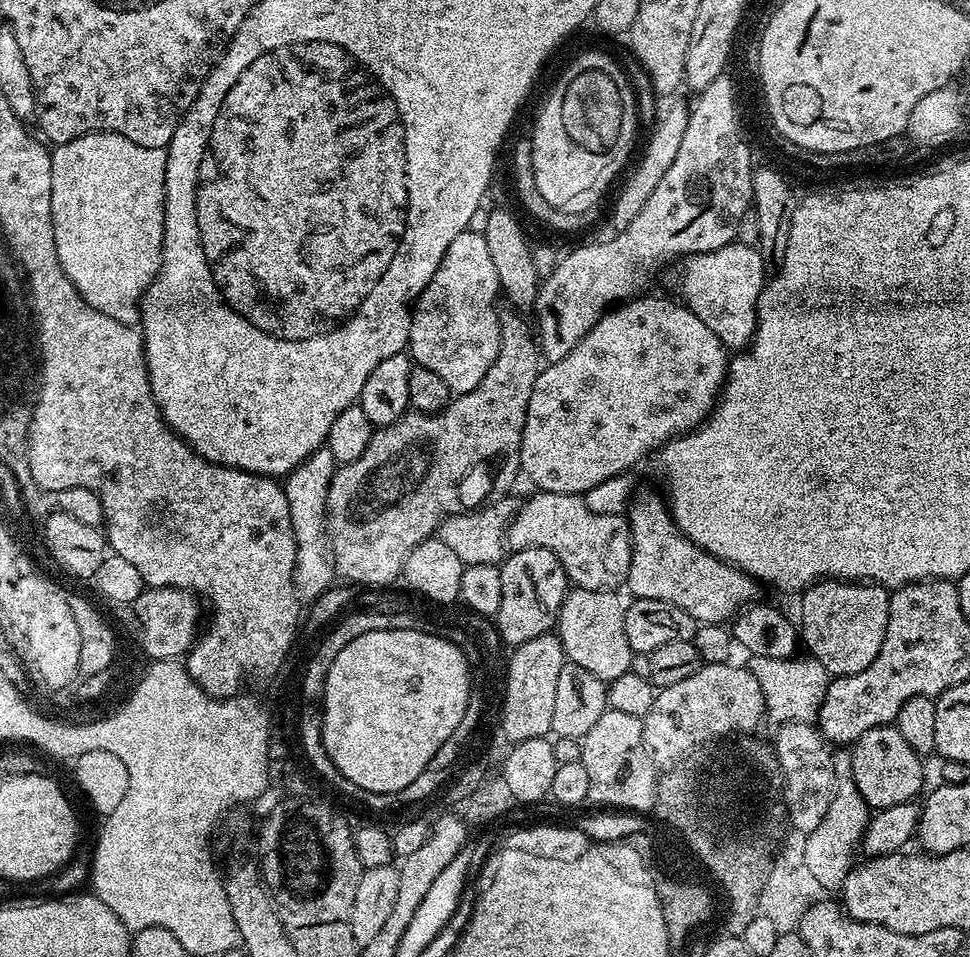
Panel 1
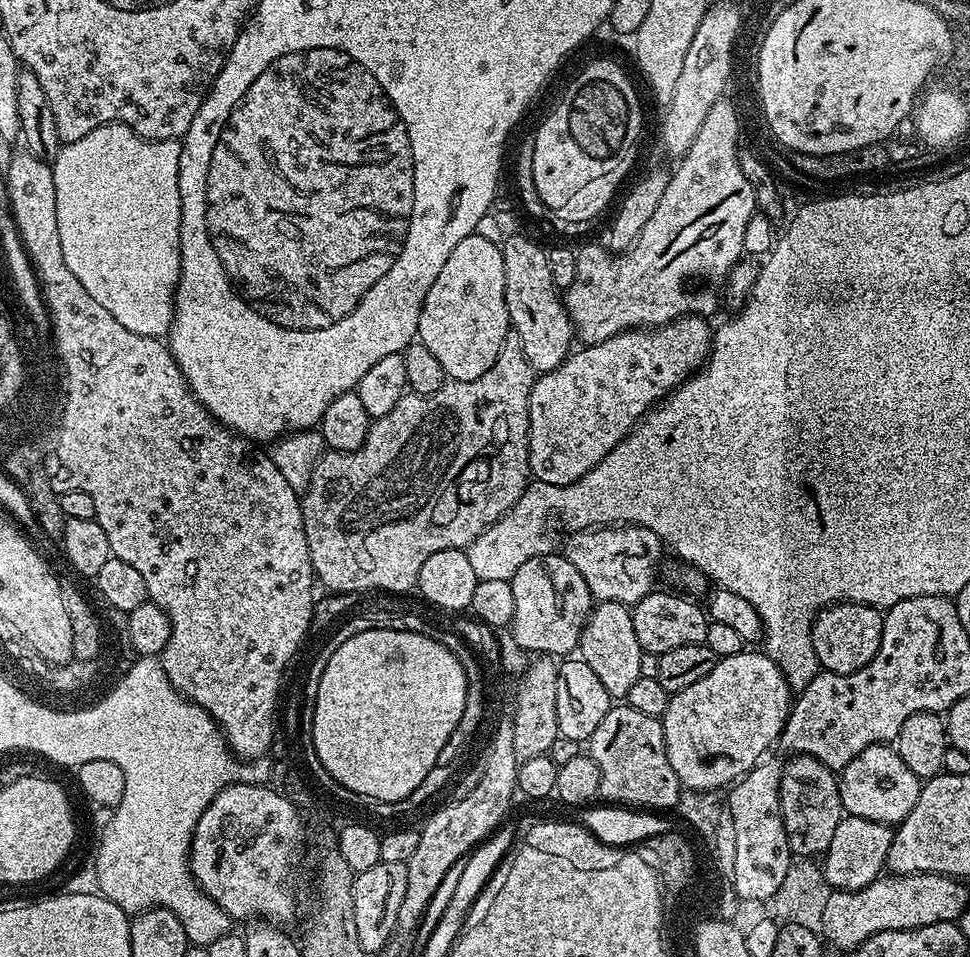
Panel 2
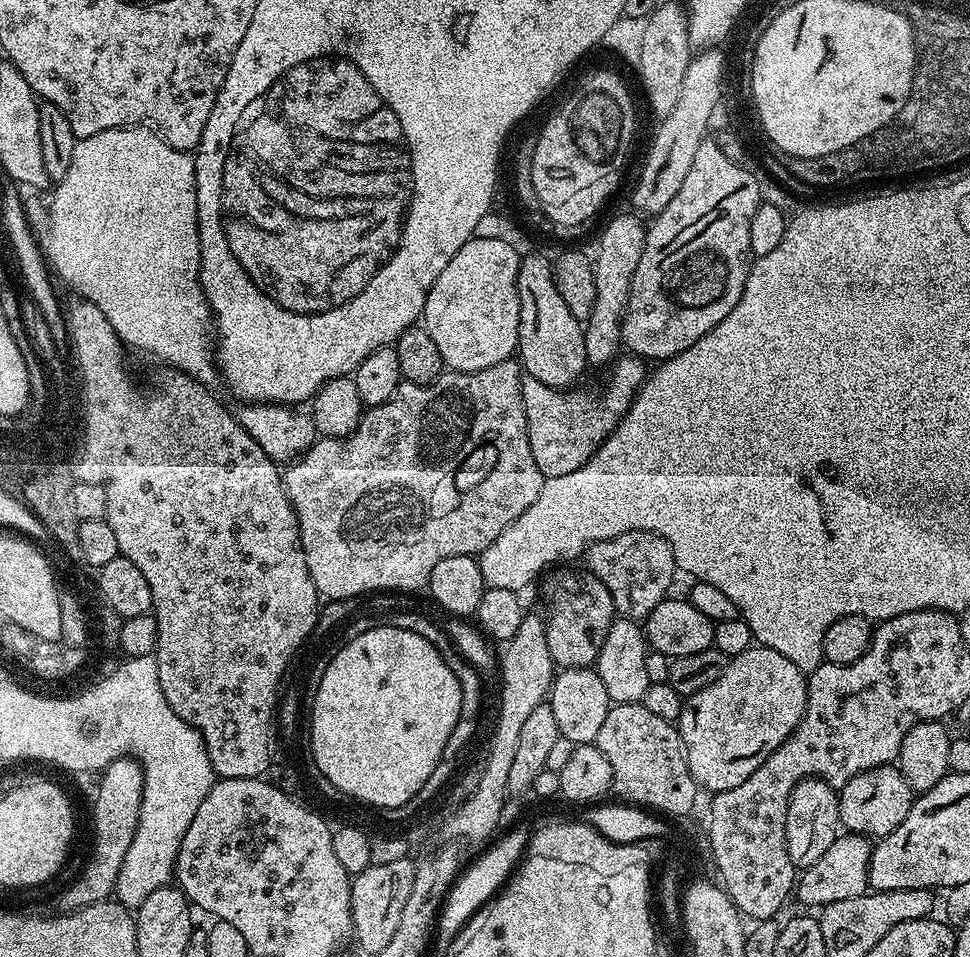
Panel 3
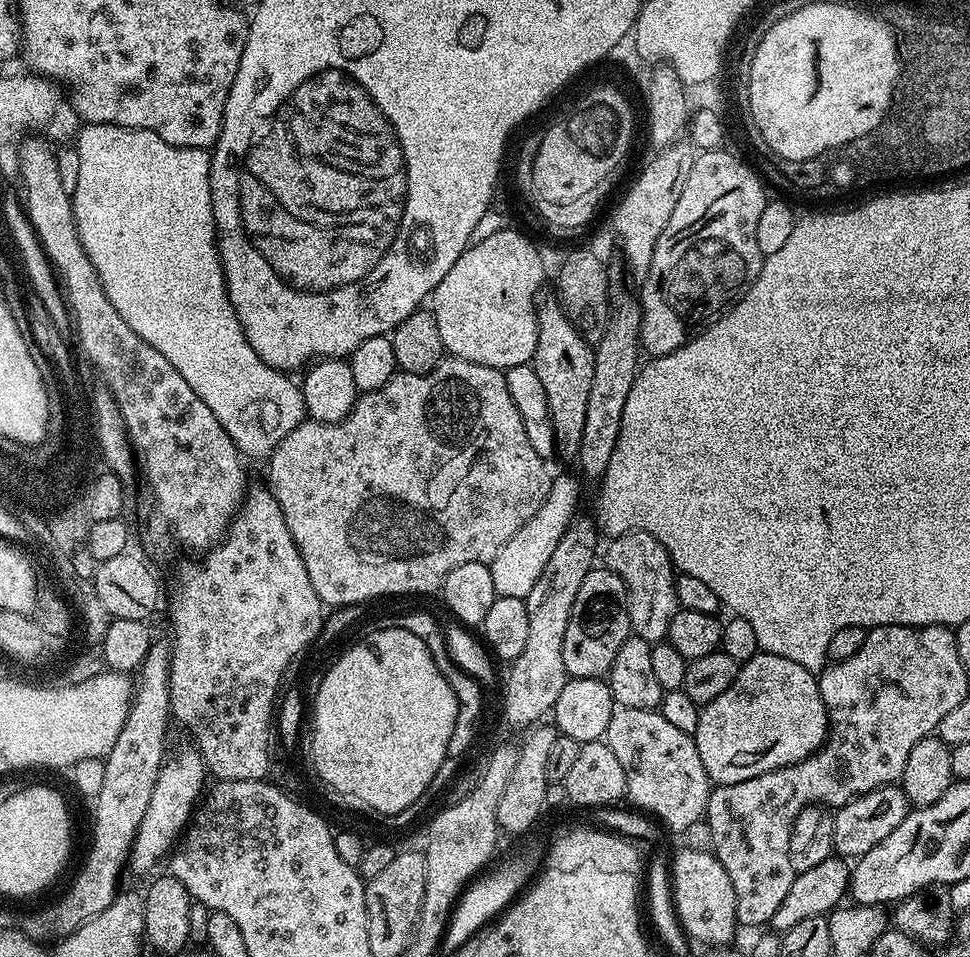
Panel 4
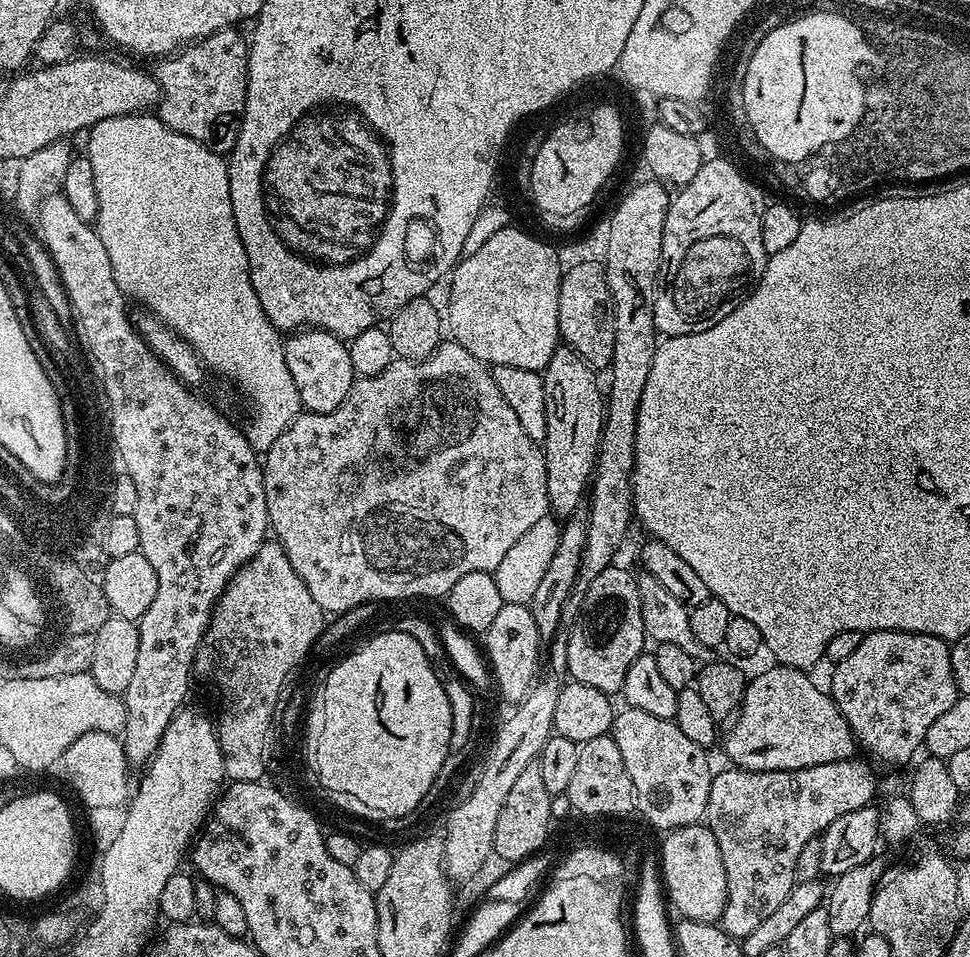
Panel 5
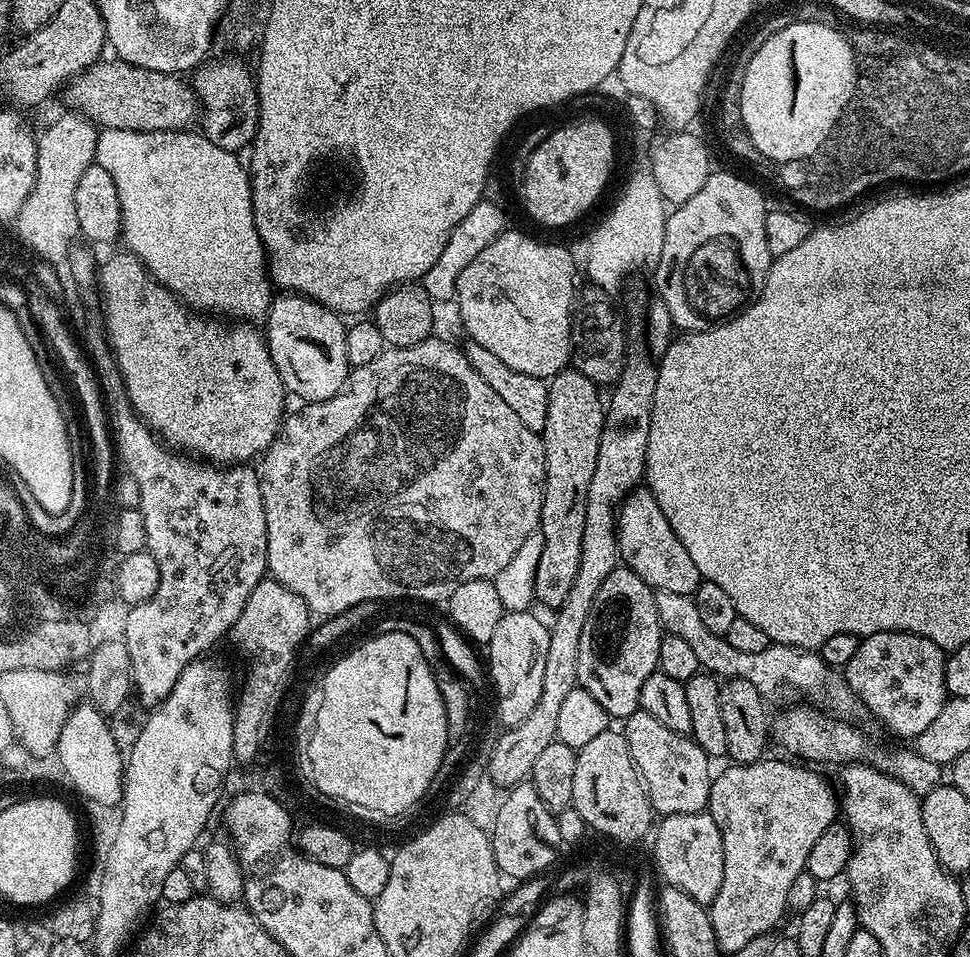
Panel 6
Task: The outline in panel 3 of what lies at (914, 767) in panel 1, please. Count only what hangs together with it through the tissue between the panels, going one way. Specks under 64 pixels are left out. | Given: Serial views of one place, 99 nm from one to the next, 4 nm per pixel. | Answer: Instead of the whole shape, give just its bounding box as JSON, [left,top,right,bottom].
[838,764,914,838]

